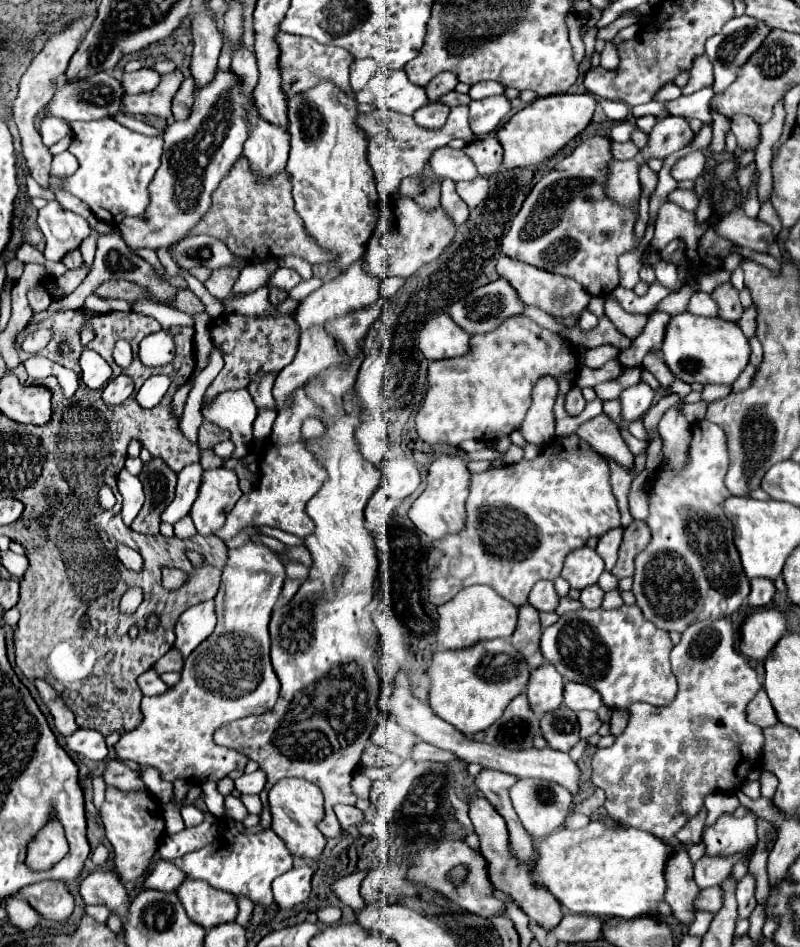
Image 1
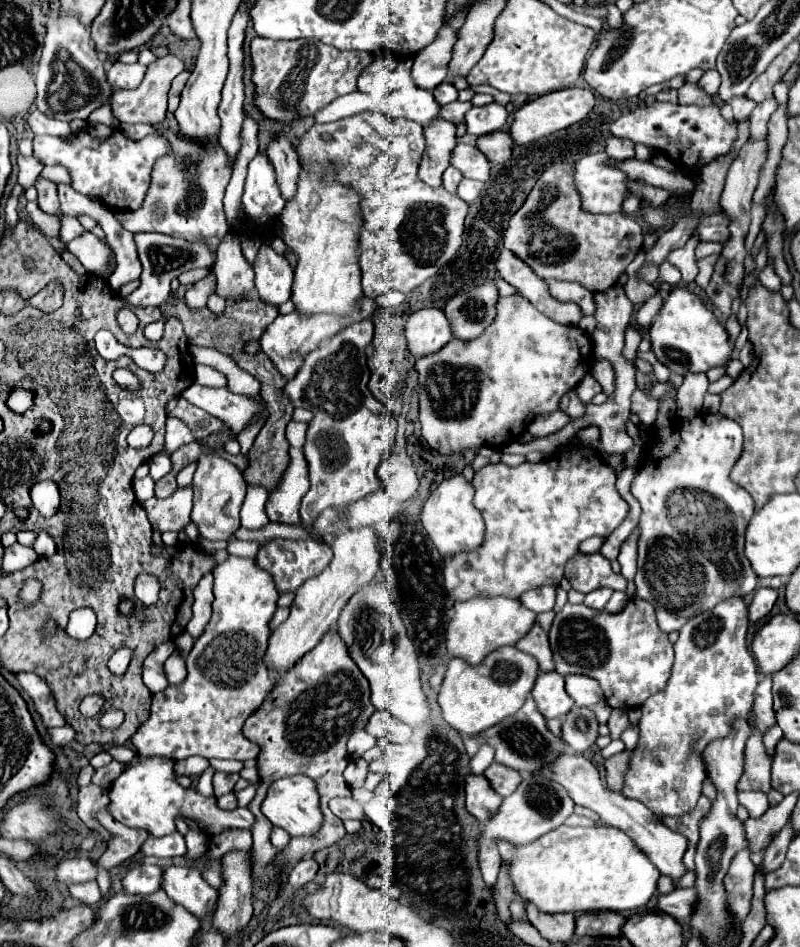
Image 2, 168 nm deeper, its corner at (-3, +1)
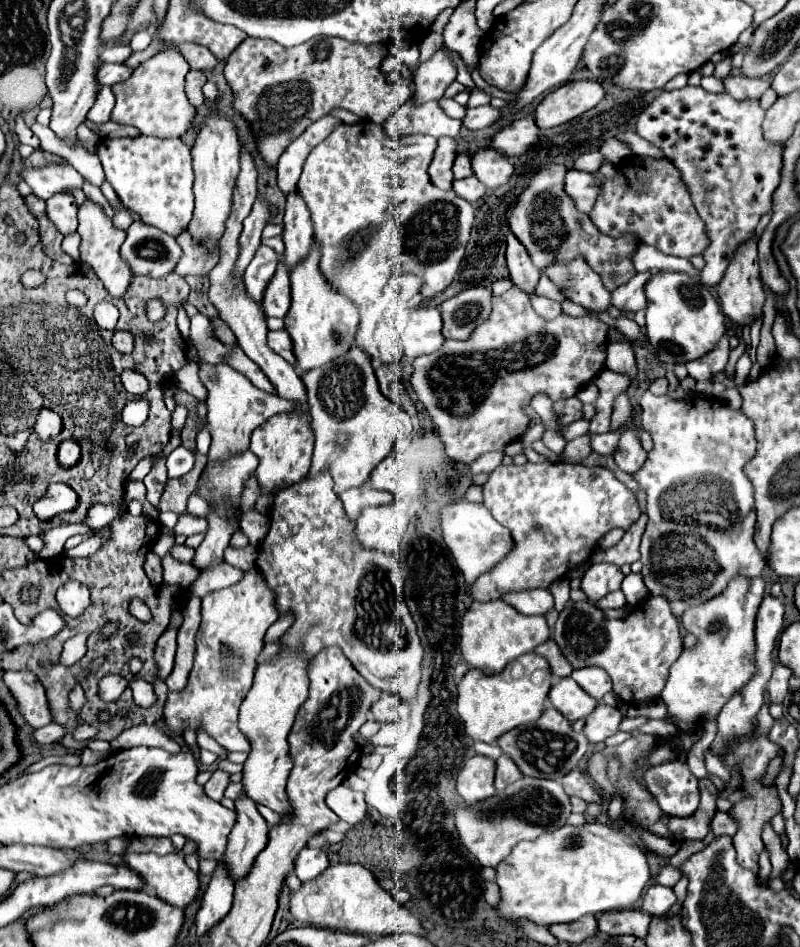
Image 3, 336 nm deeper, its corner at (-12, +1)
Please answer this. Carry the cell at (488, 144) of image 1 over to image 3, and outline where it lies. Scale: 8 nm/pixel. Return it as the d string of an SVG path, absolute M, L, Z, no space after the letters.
M534 116L514 120L492 136L492 148L504 156L522 156L538 138Z

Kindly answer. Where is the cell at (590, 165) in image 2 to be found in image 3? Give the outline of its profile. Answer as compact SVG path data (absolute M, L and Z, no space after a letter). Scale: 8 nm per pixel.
M568 170L566 174L566 192L572 196L576 202L576 208L582 212L590 212L600 196L602 182L596 174L586 172L586 170Z

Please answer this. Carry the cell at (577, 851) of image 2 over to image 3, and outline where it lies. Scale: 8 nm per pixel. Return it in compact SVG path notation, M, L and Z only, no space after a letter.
M566 824L532 842L520 842L496 870L502 892L498 916L510 922L528 918L542 926L572 922L584 914L628 910L652 878L648 858L638 844L622 830L600 824Z

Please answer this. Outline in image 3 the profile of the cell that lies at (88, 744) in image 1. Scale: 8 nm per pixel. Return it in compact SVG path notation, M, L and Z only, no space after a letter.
M54 722L34 732L34 740L40 742L40 744L56 744L64 736L66 736L66 728L62 728L60 724L54 724Z

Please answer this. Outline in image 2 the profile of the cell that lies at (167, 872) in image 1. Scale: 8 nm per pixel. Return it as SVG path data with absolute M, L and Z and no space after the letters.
M133 864L121 878L121 886L127 894L153 894L161 888L161 866Z

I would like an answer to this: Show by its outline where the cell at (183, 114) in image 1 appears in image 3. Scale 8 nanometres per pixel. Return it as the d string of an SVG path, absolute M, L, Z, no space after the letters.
M190 70L186 74L186 96L194 108L204 104L204 94L202 94L204 82L206 82L206 76L200 70Z

